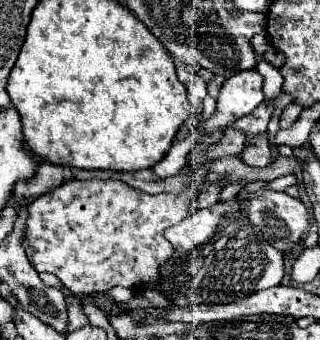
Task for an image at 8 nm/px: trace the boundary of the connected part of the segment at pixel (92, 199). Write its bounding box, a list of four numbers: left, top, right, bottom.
[24,70,262,296]

